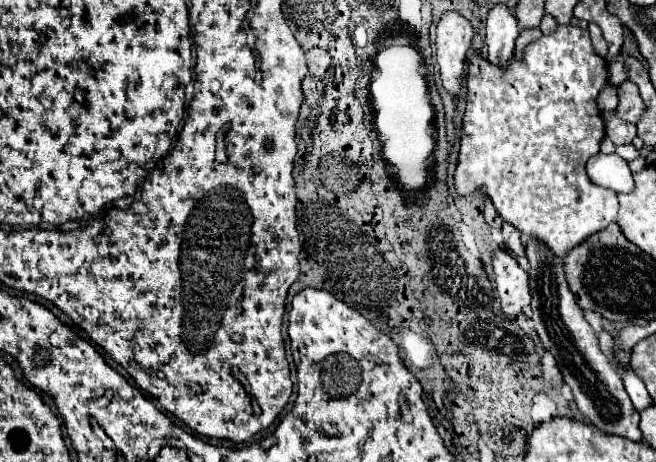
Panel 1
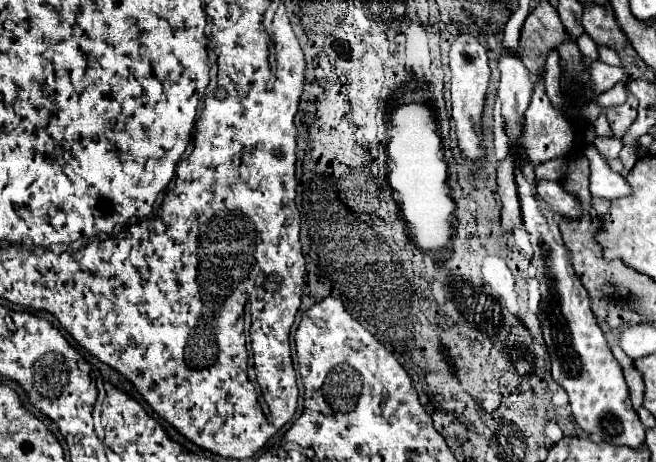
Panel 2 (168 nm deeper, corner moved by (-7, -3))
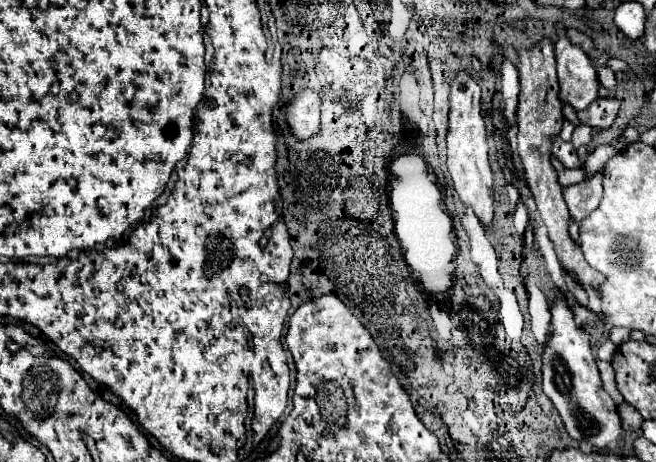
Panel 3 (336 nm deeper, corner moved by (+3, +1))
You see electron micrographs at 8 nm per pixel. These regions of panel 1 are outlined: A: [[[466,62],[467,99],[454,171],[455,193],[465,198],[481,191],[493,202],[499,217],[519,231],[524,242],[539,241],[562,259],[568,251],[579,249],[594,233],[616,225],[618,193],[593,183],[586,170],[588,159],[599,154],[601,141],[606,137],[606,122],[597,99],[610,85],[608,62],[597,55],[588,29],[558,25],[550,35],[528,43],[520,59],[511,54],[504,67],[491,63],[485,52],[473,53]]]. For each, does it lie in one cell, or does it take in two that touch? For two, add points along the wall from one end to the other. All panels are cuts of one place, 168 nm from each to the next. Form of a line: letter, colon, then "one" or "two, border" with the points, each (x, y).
A: one

